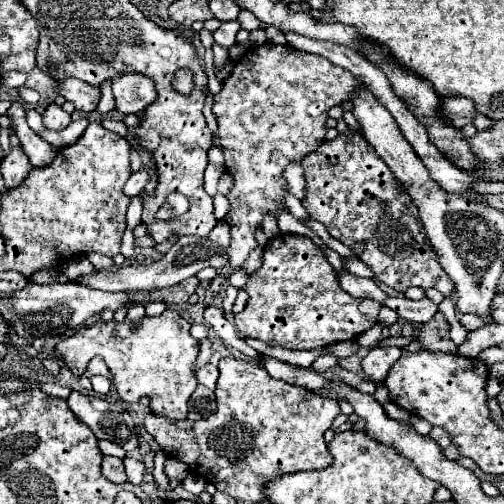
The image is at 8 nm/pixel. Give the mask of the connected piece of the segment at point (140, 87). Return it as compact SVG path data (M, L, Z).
M122 73L114 79L112 91L120 113L138 113L156 99L154 81L144 73Z

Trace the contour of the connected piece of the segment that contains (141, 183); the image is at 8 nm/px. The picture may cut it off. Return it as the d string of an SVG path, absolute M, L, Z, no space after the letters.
M146 167L136 171L136 173L132 173L132 177L128 179L128 185L124 187L124 193L128 193L128 197L138 195L146 187L148 179L150 179L150 169L146 169Z

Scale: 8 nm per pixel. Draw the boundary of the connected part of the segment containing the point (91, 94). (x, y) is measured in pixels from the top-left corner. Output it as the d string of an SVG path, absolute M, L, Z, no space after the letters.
M68 77L62 81L56 81L56 85L60 89L60 95L64 95L64 99L68 99L76 105L76 111L90 113L96 109L98 101L100 101L100 89L96 85L80 81L80 79Z

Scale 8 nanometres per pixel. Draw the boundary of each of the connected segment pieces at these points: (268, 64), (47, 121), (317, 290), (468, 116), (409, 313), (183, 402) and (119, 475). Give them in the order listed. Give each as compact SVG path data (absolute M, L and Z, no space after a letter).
M266 41L264 45L252 47L250 51L244 53L244 57L234 65L230 77L224 81L222 91L214 95L212 113L218 121L218 133L214 135L214 145L220 145L224 149L224 159L226 159L224 165L234 179L234 187L228 193L230 209L224 217L232 233L230 247L226 249L232 271L240 269L248 259L248 255L258 247L254 239L254 231L262 223L262 215L266 211L278 215L278 205L284 203L284 189L288 185L286 179L282 177L284 167L290 161L300 161L304 155L308 155L312 149L316 149L316 145L324 141L328 109L340 105L342 101L348 101L356 85L362 85L362 81L352 77L352 73L348 73L346 69L332 65L324 57L296 51L290 45L274 45Z
M50 103L44 111L44 125L52 131L62 131L70 125L70 115L56 103Z
M282 233L264 249L262 267L244 285L250 299L234 323L242 337L258 339L272 347L316 349L336 341L356 339L378 323L380 303L356 299L340 285L336 271L306 235Z
M446 97L444 99L444 115L456 123L458 127L470 125L476 117L476 105L470 99L462 97Z
M400 295L400 297L388 297L388 301L384 305L388 305L402 319L412 321L412 323L428 323L438 313L438 305L432 299L410 301L410 299Z
M166 309L158 317L144 317L138 327L132 327L130 321L96 321L92 327L62 339L56 349L62 355L62 363L78 377L92 357L104 359L116 377L114 385L122 401L130 403L140 401L140 397L150 397L152 413L166 415L174 421L186 417L190 395L198 387L192 365L200 353L200 343L190 335L188 319L172 309Z
M104 457L102 461L102 473L112 481L112 483L126 483L126 471L124 471L124 461L118 457Z

